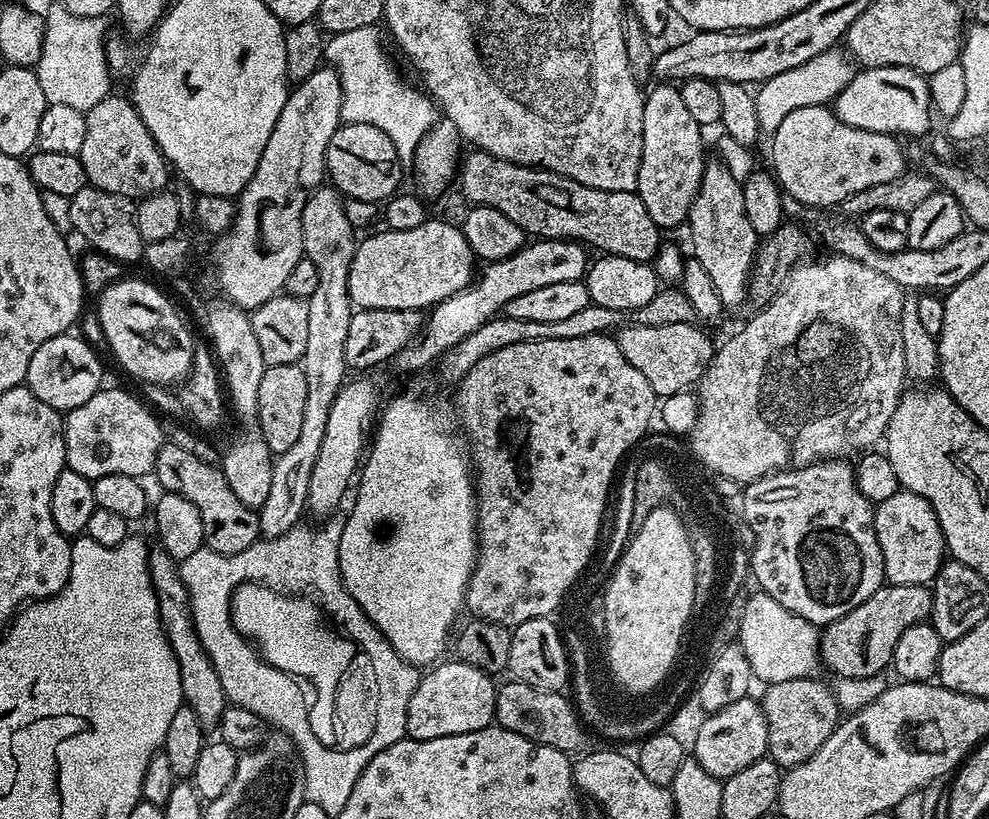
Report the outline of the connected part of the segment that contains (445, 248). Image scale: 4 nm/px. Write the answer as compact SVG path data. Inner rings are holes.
M428 218L423 224L410 230L383 231L377 236L368 236L365 240L363 237L357 243L356 253L350 262L348 293L357 309L428 310L472 283L474 255L461 229L455 223L439 218Z

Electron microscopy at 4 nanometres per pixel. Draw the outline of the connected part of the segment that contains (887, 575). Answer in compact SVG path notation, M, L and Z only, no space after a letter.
M903 490L890 494L886 502L875 505L874 530L882 550L884 579L889 584L931 585L946 559L942 526L926 498Z

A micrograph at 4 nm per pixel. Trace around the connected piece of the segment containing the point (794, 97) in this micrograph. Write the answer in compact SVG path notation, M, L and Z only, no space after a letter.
M839 47L810 58L810 62L802 62L802 66L794 66L794 70L774 74L774 78L765 80L754 92L761 133L776 132L782 118L786 118L786 114L791 114L794 110L802 110L802 106L831 105L838 98L838 94L842 94L842 90L850 86L853 77L853 61L847 51Z

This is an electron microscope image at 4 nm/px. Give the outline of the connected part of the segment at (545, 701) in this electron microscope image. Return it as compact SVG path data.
M515 678L509 681L509 684L501 683L496 690L495 723L499 727L569 754L579 753L584 748L586 728L575 703L564 692L543 692L534 686L526 686Z

